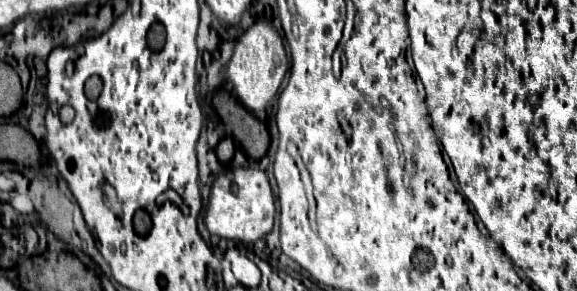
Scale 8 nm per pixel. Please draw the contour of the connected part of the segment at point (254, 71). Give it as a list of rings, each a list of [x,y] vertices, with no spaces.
[[[254,22],[236,42],[234,54],[228,64],[228,80],[240,102],[252,110],[264,110],[280,90],[280,82],[288,72],[288,58],[280,34],[268,22]]]

